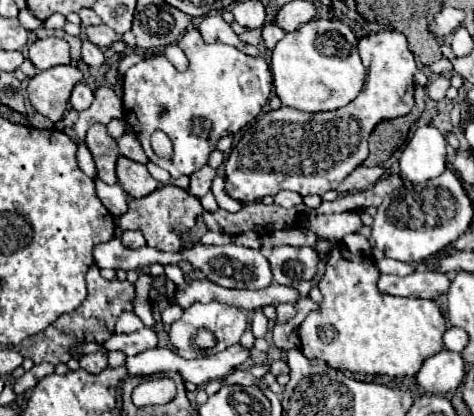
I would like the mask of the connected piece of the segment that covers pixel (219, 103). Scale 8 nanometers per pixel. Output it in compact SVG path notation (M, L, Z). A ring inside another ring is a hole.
M196 29L186 31L180 39L180 47L190 61L186 71L178 71L166 57L156 55L130 67L124 73L122 87L124 121L138 137L146 157L166 169L172 179L192 175L206 165L218 139L238 133L244 125L256 119L272 93L272 73L264 57L250 57L220 41L204 43ZM158 129L164 131L174 145L170 161L160 159L150 147L150 135Z

